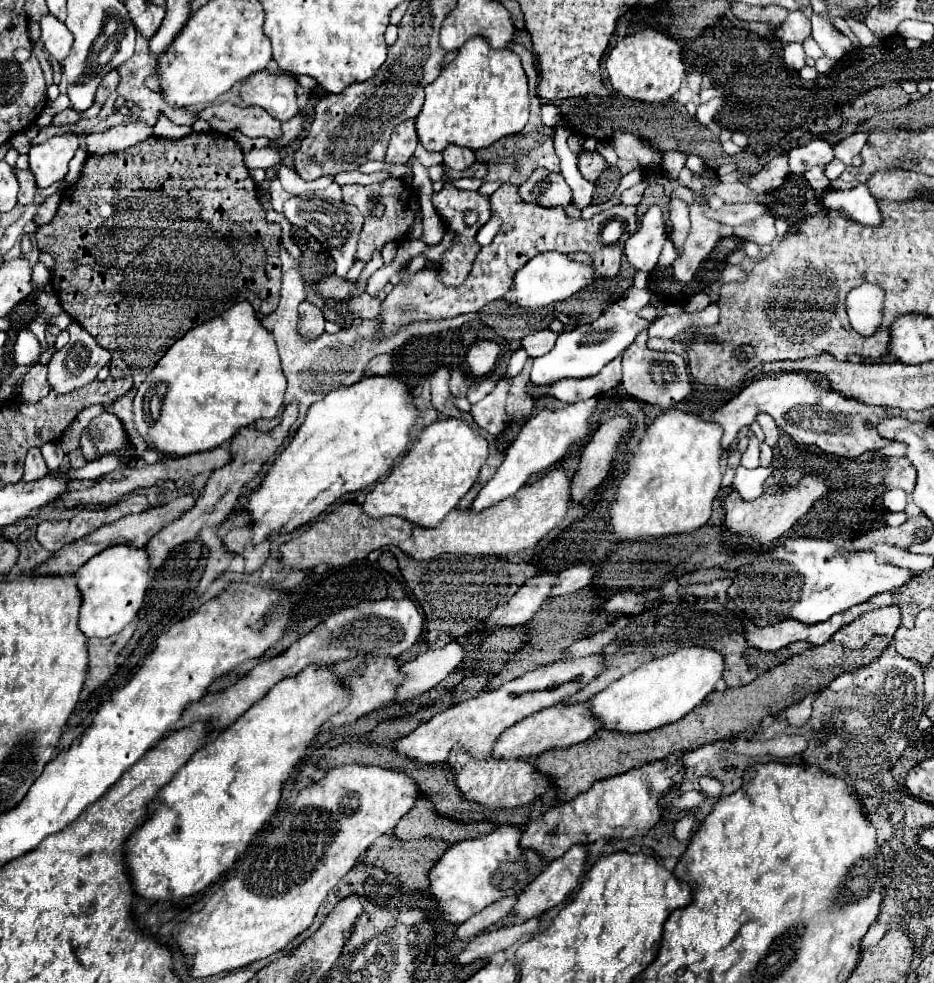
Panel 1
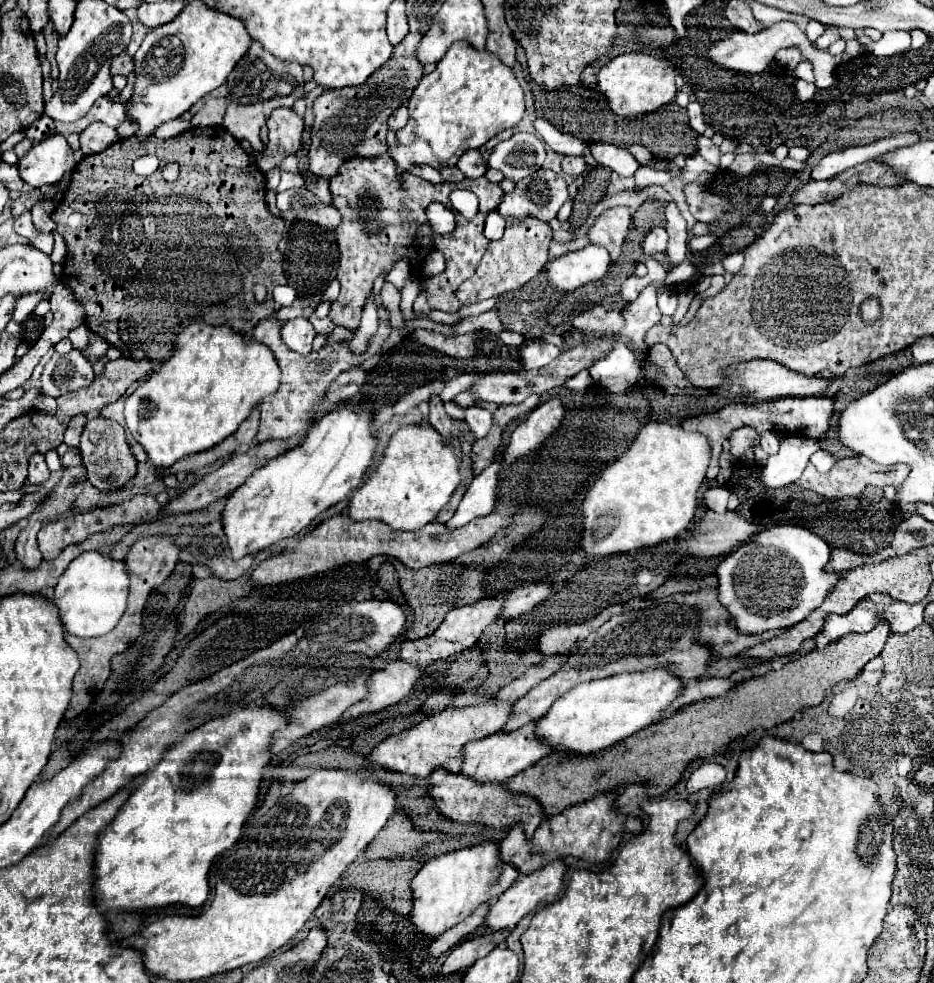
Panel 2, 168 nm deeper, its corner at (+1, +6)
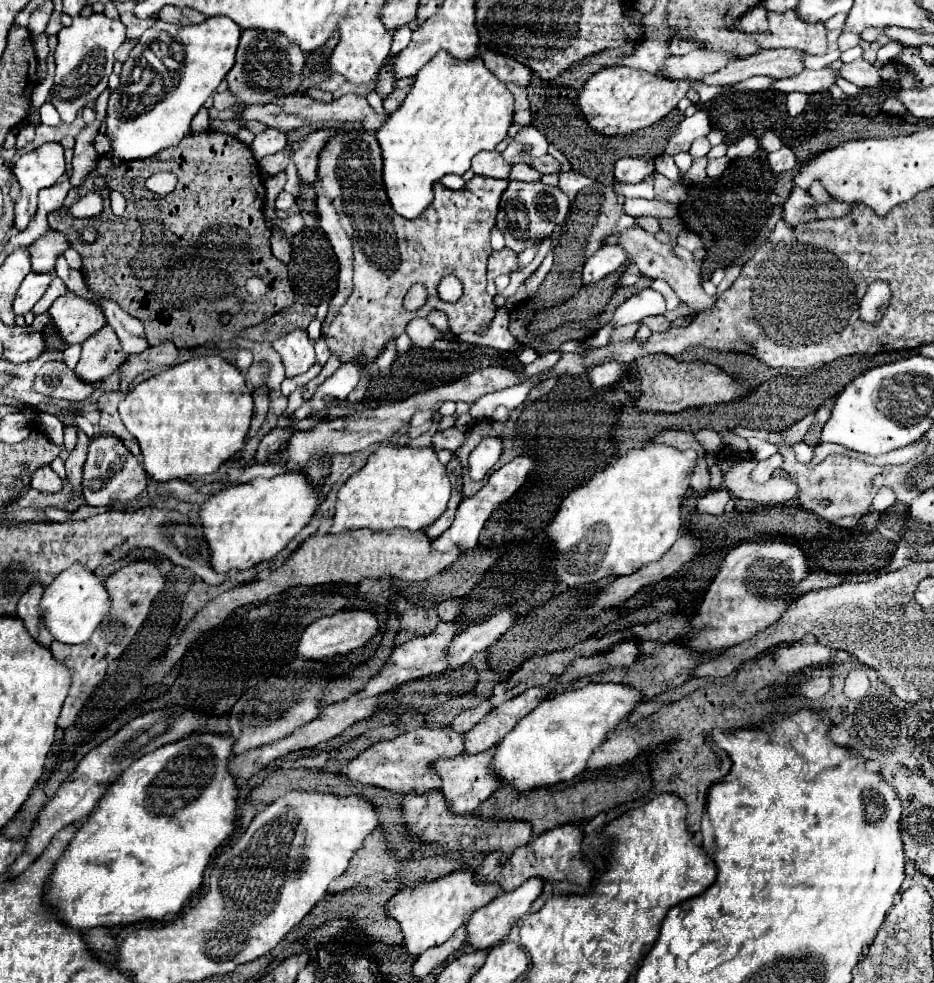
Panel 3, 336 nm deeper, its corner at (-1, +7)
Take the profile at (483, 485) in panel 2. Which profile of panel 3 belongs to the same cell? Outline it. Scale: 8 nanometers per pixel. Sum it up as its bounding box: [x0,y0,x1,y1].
[432,456,536,552]

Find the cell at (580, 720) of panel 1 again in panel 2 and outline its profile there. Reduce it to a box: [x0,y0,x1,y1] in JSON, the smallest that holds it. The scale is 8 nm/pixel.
[460,723,550,783]

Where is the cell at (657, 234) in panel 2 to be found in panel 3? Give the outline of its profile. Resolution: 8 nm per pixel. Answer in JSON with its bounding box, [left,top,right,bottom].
[636,218,662,234]

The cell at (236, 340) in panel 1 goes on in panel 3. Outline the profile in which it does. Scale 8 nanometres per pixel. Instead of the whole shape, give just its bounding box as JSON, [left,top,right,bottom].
[118,356,252,480]

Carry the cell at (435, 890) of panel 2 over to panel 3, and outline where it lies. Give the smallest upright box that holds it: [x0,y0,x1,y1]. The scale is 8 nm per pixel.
[386,868,502,956]

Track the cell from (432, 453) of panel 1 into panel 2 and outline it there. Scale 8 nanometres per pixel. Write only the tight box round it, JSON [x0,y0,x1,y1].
[348,425,460,531]

